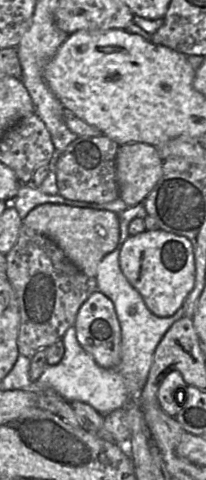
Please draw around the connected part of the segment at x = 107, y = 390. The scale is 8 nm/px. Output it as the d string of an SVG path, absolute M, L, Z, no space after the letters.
M142 202L133 207L128 207L117 215L120 225L118 245L100 261L95 279L97 290L106 295L115 307L122 334L121 361L115 369L106 369L99 366L79 344L76 330L72 326L61 338L65 347L62 360L57 365L47 365L40 378L34 382L35 390L52 388L68 402L80 401L86 403L103 415L127 406L131 400L138 399L147 381L153 355L158 344L173 323L187 317L185 305L188 298L174 315L158 317L148 309L140 293L128 282L119 265L121 246L130 236L128 233L129 223L134 218L144 218L147 214Z

